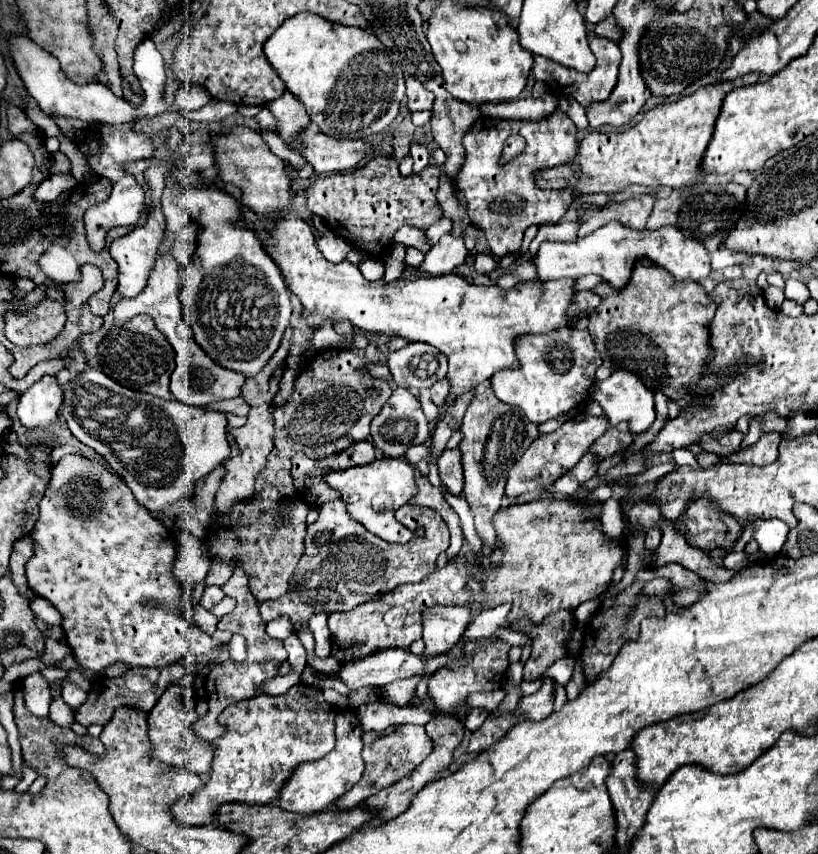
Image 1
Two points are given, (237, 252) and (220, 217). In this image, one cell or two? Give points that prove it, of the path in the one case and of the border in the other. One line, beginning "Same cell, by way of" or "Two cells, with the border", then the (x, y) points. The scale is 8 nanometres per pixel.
Same cell, by way of (226, 235)

